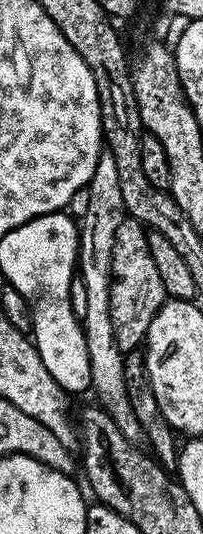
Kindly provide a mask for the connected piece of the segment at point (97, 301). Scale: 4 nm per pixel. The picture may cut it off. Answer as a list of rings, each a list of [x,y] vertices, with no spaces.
[[[108,151],[102,152],[99,163],[95,163],[95,175],[91,175],[84,197],[85,214],[79,217],[77,269],[87,290],[87,311],[79,320],[87,339],[87,359],[91,359],[91,389],[94,394],[97,392],[96,404],[104,409],[107,415],[111,415],[111,419],[115,419],[115,427],[119,427],[119,431],[123,431],[123,435],[128,441],[137,443],[142,440],[143,434],[135,419],[135,411],[131,407],[131,399],[127,395],[123,383],[125,354],[121,352],[119,343],[115,343],[115,327],[111,327],[111,255],[115,251],[115,231],[119,231],[119,223],[125,221],[127,214],[123,203],[123,194],[119,187],[119,171],[115,168],[115,159]]]

